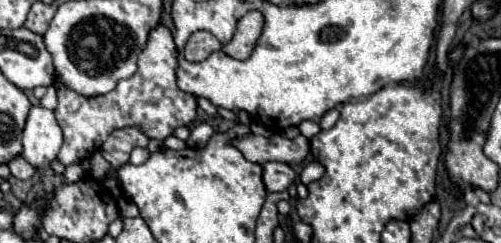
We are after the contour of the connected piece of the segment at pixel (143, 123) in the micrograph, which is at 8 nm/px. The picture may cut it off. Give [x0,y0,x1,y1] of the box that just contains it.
[54,24,196,166]

